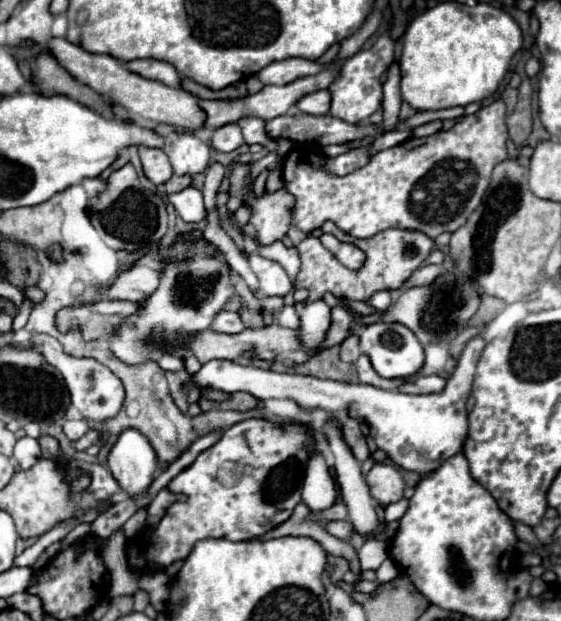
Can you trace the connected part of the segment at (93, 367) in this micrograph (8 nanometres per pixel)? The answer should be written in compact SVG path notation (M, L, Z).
M32 335L30 343L36 347L36 351L40 351L46 357L46 361L50 365L54 365L62 373L62 377L66 381L66 387L70 391L72 405L82 413L82 417L94 419L94 421L104 421L104 419L112 419L120 413L124 397L126 397L124 395L124 385L106 365L98 363L92 357L72 357L72 355L68 355L64 351L62 343L58 343L50 335Z

